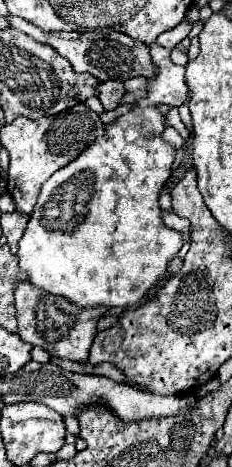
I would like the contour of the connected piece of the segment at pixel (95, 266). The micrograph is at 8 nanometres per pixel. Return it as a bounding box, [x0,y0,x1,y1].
[17,43,189,309]

